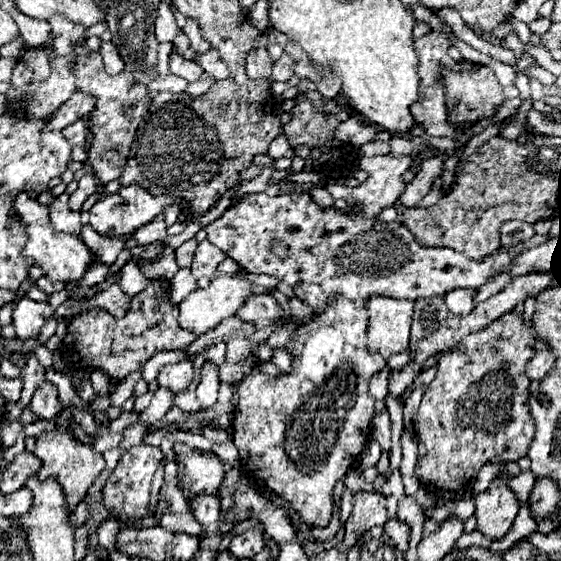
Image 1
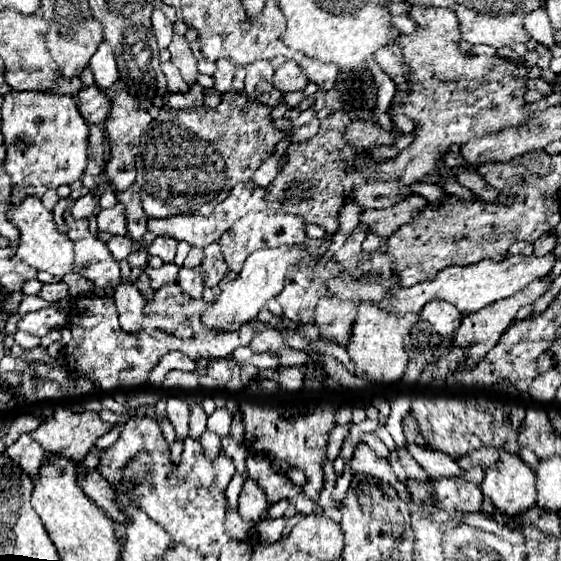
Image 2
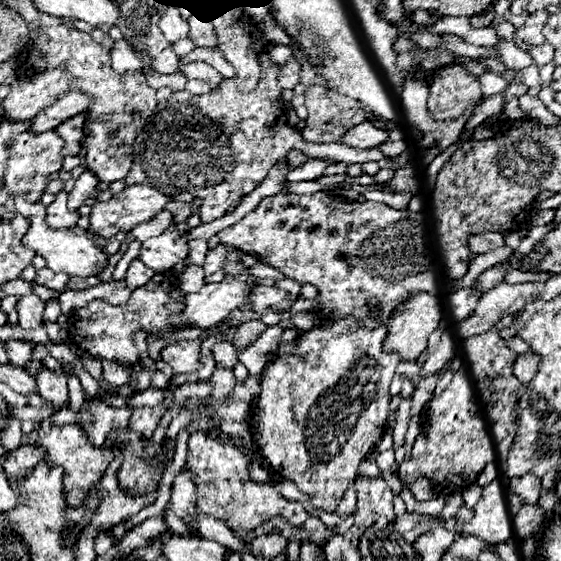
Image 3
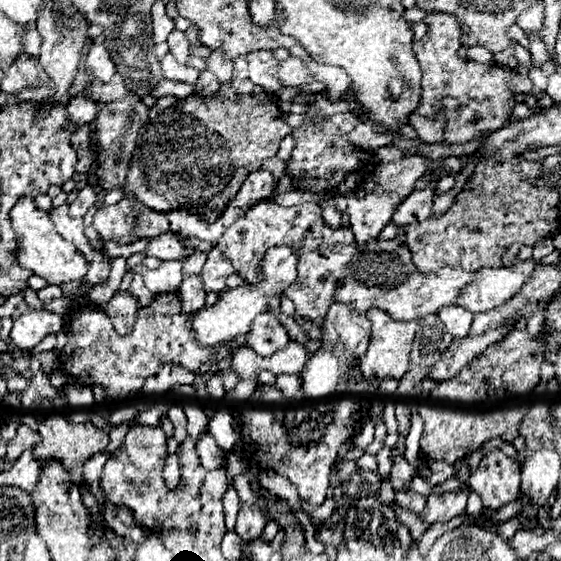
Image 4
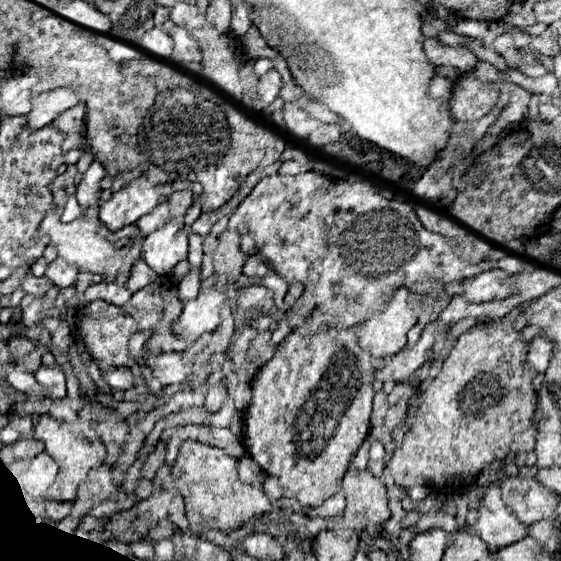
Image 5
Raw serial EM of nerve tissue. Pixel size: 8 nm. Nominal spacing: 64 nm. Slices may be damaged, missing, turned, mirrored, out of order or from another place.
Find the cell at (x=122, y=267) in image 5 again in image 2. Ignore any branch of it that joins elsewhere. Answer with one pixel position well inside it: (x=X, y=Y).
(x=43, y=248)

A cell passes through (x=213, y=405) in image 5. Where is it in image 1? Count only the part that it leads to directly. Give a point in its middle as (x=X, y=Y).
(x=208, y=390)

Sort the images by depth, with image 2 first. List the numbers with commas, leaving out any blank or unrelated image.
2, 4, 1, 3, 5

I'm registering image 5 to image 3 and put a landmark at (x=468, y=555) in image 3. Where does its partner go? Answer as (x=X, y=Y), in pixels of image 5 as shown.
(x=469, y=556)

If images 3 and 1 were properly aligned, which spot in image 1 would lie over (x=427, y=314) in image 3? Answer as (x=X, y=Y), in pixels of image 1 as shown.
(x=399, y=318)

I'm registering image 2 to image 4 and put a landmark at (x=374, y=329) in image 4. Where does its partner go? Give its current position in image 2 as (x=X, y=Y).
(x=361, y=329)

